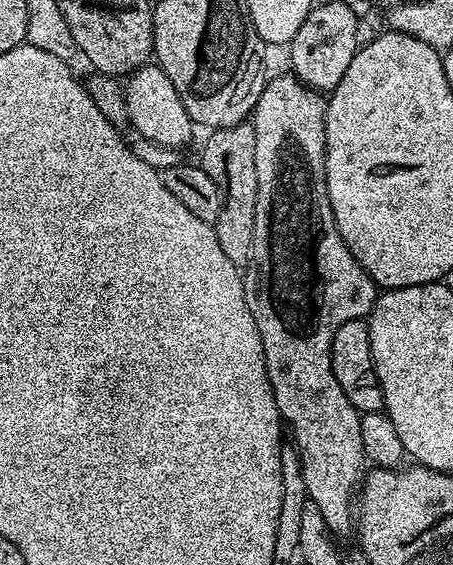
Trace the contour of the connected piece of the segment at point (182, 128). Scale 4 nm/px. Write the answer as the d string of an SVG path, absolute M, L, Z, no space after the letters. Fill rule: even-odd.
M145 65L127 76L124 96L131 130L136 130L139 138L177 149L184 149L191 141L193 121L186 113L186 105L182 105L182 97L178 97L170 77L166 77L159 65Z

